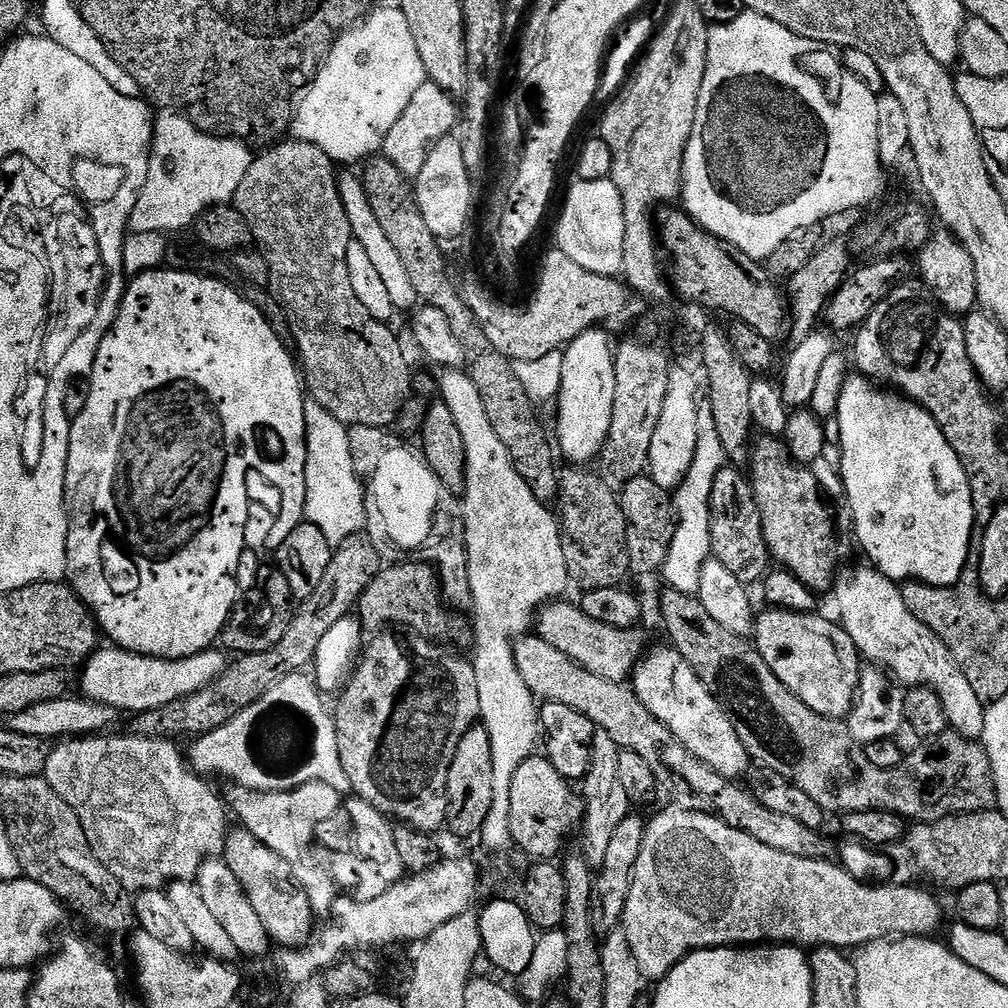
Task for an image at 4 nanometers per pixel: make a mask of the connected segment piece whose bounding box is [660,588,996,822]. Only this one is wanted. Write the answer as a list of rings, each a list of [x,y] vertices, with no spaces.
[[[665,589],[660,600],[660,612],[670,638],[671,647],[690,662],[694,674],[714,694],[714,698],[726,710],[742,746],[746,746],[749,757],[756,760],[767,771],[776,772],[786,778],[798,790],[802,790],[825,813],[840,812],[889,812],[904,817],[908,822],[931,822],[947,816],[960,816],[964,812],[986,811],[996,802],[996,783],[992,777],[992,763],[983,743],[967,740],[957,732],[946,731],[941,736],[933,736],[921,748],[909,751],[904,761],[894,770],[878,770],[866,759],[863,747],[857,745],[844,720],[826,718],[810,706],[806,706],[791,690],[782,686],[766,666],[759,652],[745,637],[730,634],[723,629],[702,606],[699,597],[684,594],[673,589]]]

